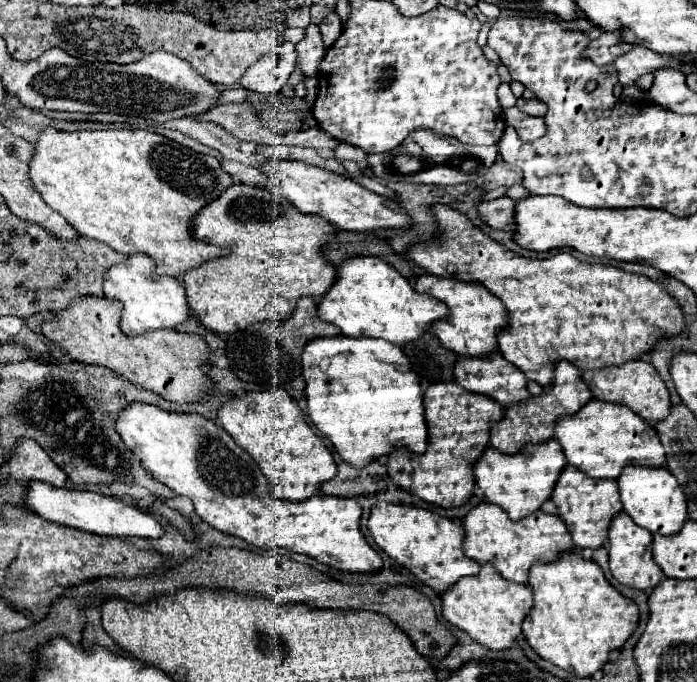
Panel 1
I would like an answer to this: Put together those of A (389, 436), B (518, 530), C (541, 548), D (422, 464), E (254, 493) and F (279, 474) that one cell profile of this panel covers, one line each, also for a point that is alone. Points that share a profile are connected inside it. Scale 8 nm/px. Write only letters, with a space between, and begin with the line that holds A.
A
B C
D
E
F

